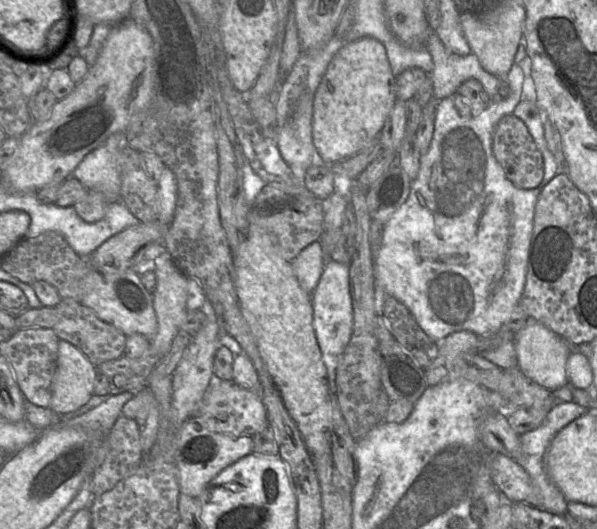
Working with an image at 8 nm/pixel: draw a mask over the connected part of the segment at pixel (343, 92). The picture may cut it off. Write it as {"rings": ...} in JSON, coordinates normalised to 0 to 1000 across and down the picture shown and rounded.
{"rings":[[[625,70],[578,83],[553,115],[526,180],[523,263],[531,297],[543,308],[558,310],[605,287],[633,259],[663,193],[663,146],[643,83]]]}

